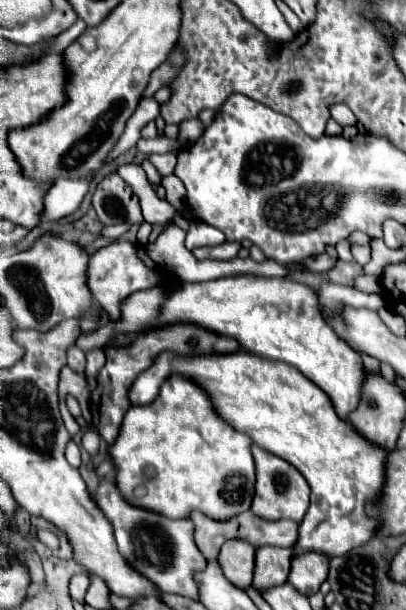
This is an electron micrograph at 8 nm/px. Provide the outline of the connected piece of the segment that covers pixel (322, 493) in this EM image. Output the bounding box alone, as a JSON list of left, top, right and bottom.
[132,351,388,557]

